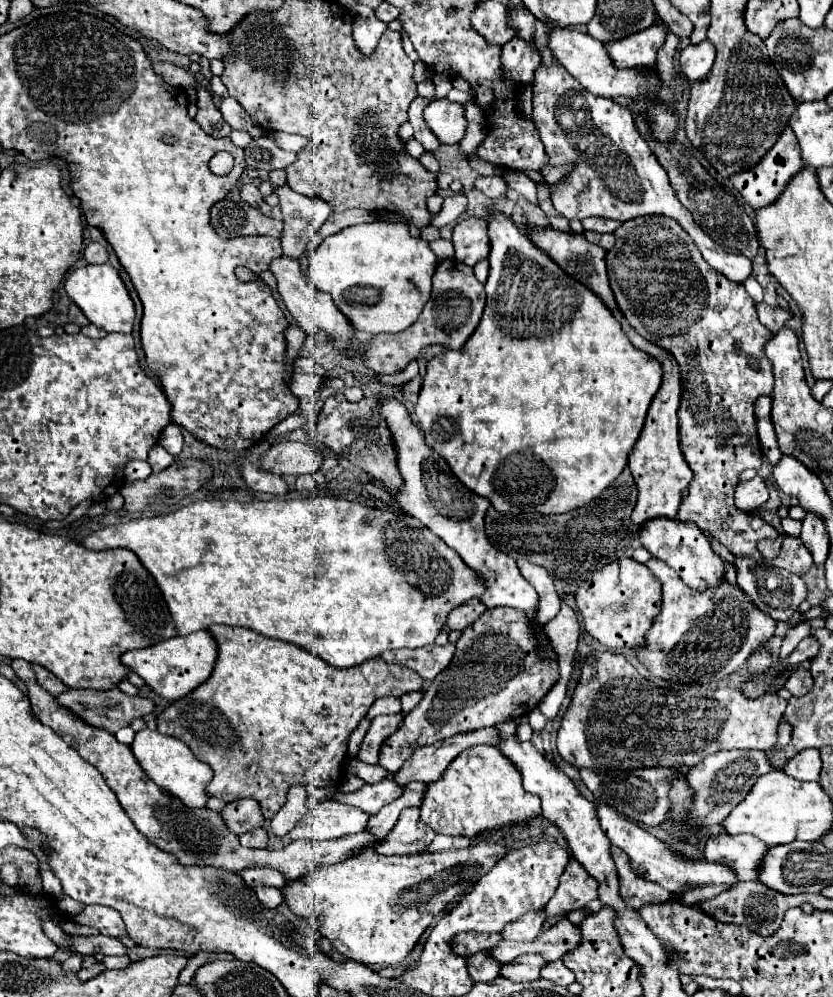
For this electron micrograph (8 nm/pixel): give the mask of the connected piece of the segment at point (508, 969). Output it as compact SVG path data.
M520 955L512 963L506 963L500 967L500 977L506 977L510 981L536 981L540 977L540 967L546 961L540 955Z

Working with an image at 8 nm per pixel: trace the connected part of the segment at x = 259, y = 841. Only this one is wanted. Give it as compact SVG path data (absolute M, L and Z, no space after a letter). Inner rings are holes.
M254 829L252 833L244 833L240 837L240 845L242 847L256 847L256 849L264 849L268 845L268 833L264 829Z

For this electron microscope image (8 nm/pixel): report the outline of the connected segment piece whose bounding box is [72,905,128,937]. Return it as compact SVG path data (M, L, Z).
M88 905L80 915L72 917L72 921L96 927L102 935L110 937L126 937L126 929L122 923L122 917L118 913L110 913L108 907L102 905Z

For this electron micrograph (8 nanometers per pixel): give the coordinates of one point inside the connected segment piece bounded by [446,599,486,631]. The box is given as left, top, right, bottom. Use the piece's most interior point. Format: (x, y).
(459, 618)

